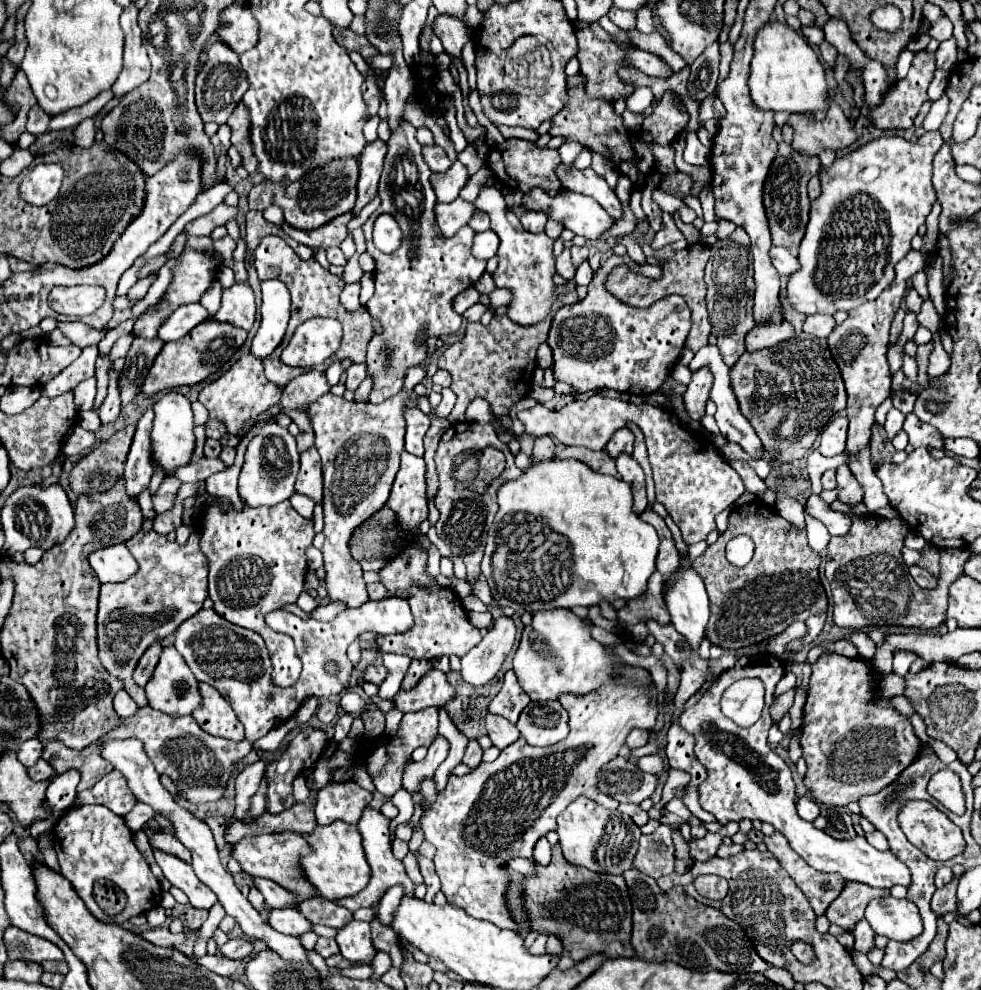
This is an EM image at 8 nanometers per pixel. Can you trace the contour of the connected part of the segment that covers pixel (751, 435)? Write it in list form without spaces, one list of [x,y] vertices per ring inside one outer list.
[[[705,345],[703,349],[699,349],[699,351],[695,353],[693,361],[689,363],[689,369],[691,369],[691,371],[695,371],[695,369],[701,369],[703,365],[707,365],[707,367],[711,369],[713,377],[715,377],[715,381],[713,381],[713,389],[711,389],[711,399],[717,403],[715,421],[717,421],[717,425],[719,425],[719,429],[721,429],[721,435],[723,435],[723,437],[727,437],[727,439],[731,439],[731,441],[735,441],[735,443],[739,443],[739,445],[741,445],[741,447],[743,447],[751,457],[759,459],[759,457],[761,457],[761,455],[759,455],[761,441],[759,441],[759,437],[757,437],[755,429],[749,425],[749,421],[743,417],[743,413],[741,413],[741,409],[739,409],[739,401],[737,401],[737,397],[735,397],[735,393],[733,393],[733,389],[731,389],[729,367],[723,363],[721,353],[719,353],[719,349],[717,349],[715,345]]]

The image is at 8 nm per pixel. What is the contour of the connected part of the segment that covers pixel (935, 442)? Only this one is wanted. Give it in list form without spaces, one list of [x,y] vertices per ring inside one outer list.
[[[909,413],[905,417],[903,429],[909,435],[909,445],[913,445],[913,447],[933,447],[933,449],[941,449],[941,433],[935,427],[919,421],[917,415]]]

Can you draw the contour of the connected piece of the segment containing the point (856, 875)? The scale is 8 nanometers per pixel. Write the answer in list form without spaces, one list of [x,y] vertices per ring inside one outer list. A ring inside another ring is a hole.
[[[759,653],[755,657],[743,657],[735,663],[733,669],[719,675],[713,687],[703,695],[703,699],[681,713],[679,725],[683,731],[695,737],[695,755],[699,763],[707,769],[707,779],[697,787],[699,803],[705,811],[713,813],[719,823],[741,821],[745,817],[759,819],[763,823],[771,823],[783,837],[789,841],[791,849],[801,855],[811,867],[825,873],[839,873],[847,881],[859,881],[871,887],[891,889],[893,885],[909,885],[911,873],[909,869],[891,853],[877,851],[867,843],[865,837],[853,839],[833,839],[821,829],[813,827],[813,823],[803,821],[795,811],[795,783],[791,777],[789,765],[769,747],[767,733],[773,725],[769,707],[773,701],[773,689],[777,681],[785,675],[783,661],[771,653]],[[759,677],[765,683],[765,705],[761,719],[751,727],[739,727],[729,717],[721,713],[719,699],[721,691],[725,691],[733,681],[741,678]]]

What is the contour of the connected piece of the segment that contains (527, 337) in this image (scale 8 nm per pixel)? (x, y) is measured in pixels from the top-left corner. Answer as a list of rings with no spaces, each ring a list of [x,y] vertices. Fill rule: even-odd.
[[[495,315],[487,327],[481,323],[469,323],[465,337],[447,347],[439,359],[439,367],[451,373],[451,389],[457,395],[457,403],[447,419],[451,423],[463,421],[465,409],[475,397],[485,397],[495,415],[507,415],[509,407],[531,391],[531,379],[537,367],[537,347],[547,341],[549,325],[551,317],[539,325],[523,327],[511,323],[507,315]]]

